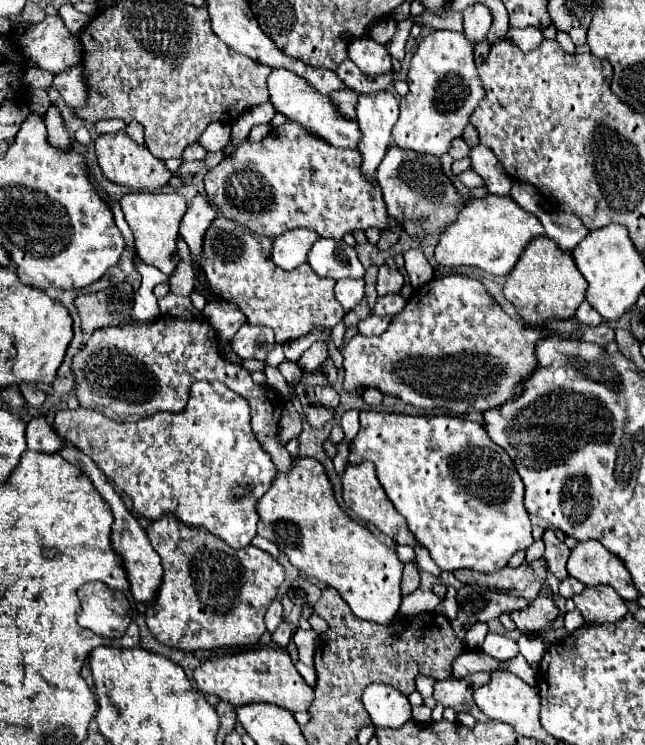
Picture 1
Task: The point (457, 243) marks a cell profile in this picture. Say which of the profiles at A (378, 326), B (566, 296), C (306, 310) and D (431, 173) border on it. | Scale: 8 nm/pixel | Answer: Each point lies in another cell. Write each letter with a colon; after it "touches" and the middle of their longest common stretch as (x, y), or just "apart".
A: apart
B: touches (521, 254)
C: apart
D: touches (455, 221)

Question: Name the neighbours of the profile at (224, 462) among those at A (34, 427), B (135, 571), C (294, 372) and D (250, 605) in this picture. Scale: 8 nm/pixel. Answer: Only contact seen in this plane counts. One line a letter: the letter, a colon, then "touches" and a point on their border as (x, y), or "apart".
A: touches (57, 433)
B: touches (92, 459)
C: apart
D: touches (203, 528)

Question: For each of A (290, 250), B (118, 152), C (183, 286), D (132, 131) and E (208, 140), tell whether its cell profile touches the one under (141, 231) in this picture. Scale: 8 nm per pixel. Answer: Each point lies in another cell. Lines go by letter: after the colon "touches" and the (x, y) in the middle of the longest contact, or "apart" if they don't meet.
A: apart
B: touches (144, 191)
C: touches (180, 256)
D: apart
E: apart

